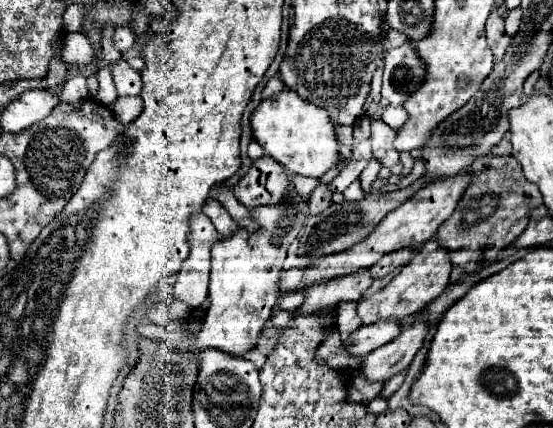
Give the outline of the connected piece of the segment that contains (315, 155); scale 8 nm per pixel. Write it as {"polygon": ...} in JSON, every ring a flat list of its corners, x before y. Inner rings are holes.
{"polygon":[[282,89,274,97,264,99,250,115,250,127,266,155,282,163,290,173,322,177,338,161,338,141,334,139,334,123,328,111,314,107,296,91]]}

